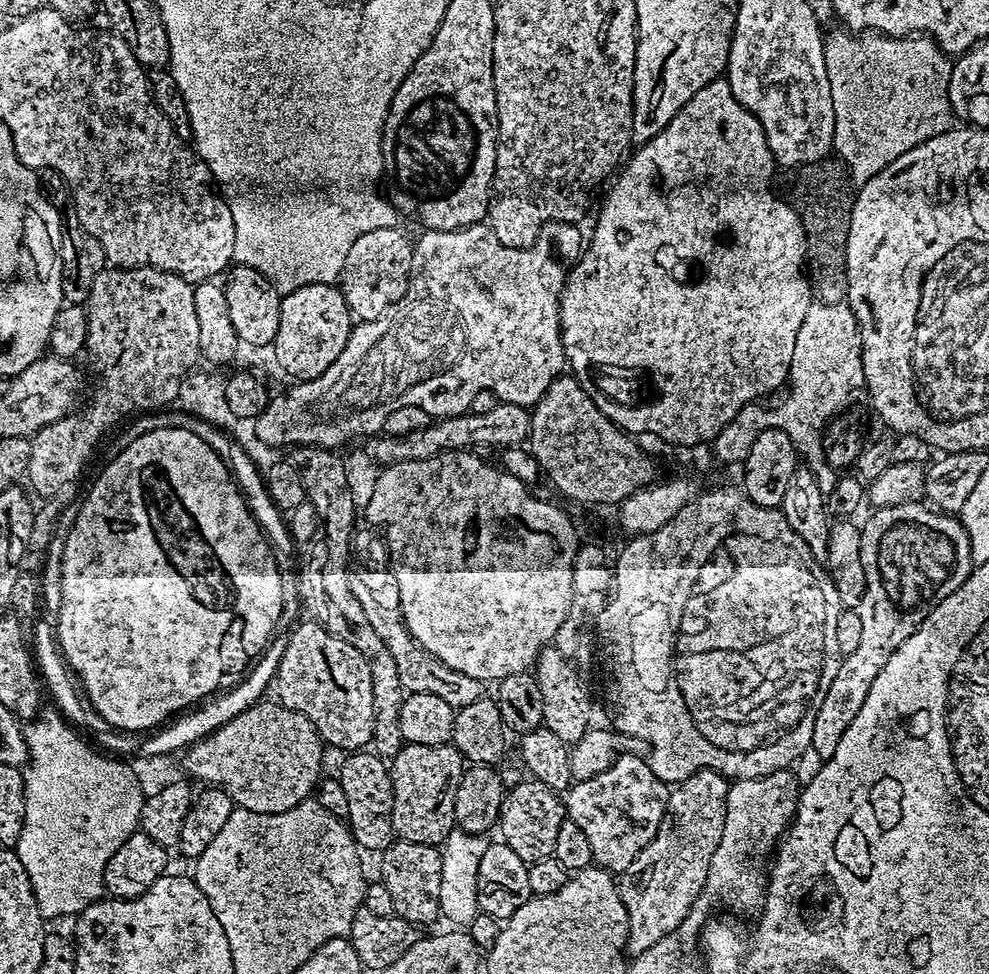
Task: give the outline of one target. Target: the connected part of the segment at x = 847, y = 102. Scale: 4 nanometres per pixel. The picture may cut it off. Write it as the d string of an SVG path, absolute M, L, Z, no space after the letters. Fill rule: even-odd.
M833 27L824 37L826 78L830 82L830 98L834 102L835 155L841 156L848 166L850 180L856 186L865 184L890 162L902 158L906 150L949 131L954 124L948 87L953 61L940 49L935 40L923 35L885 36L857 34L843 27Z

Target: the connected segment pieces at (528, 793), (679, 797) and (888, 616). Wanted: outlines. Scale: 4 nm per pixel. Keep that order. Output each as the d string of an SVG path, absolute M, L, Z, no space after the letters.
M529 778L505 791L498 821L499 839L506 846L510 846L510 850L514 850L514 854L518 854L522 862L533 864L539 860L547 860L552 856L558 830L565 818L566 804L561 793Z
M696 771L675 785L667 800L657 834L631 862L618 880L621 900L629 918L625 949L637 957L662 938L679 931L704 891L710 862L722 838L730 782L716 771Z
M909 502L895 504L889 508L877 508L868 521L863 521L860 537L862 538L862 570L866 570L866 594L862 594L859 611L862 618L862 639L859 647L849 656L843 657L838 666L838 674L834 674L834 682L830 682L830 690L826 690L826 698L822 698L822 706L818 706L818 714L814 718L814 734L812 747L818 750L823 761L834 754L842 734L846 734L846 726L854 722L854 714L862 710L862 702L866 702L866 694L870 694L870 686L874 686L874 678L882 674L882 666L890 662L890 658L918 630L918 626L925 620L936 605L941 604L954 590L958 590L968 581L973 570L972 555L970 554L970 538L966 534L964 525L959 519L952 518L948 524L948 540L923 528L920 523L924 515L930 511L924 502Z

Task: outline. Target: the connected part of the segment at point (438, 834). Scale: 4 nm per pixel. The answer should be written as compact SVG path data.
M451 742L447 744L405 743L398 754L391 757L392 789L394 790L394 830L399 839L406 842L443 845L448 835L456 828L454 798L458 794L458 782L464 776L466 761Z

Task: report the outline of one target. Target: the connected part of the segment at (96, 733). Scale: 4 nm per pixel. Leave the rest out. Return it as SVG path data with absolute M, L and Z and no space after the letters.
M48 634L48 636L37 638L36 648L34 644L34 664L38 669L39 679L42 681L47 695L49 692L52 695L53 702L56 703L53 704L55 711L59 712L73 728L87 734L101 749L107 750L116 758L128 758L124 756L132 756L135 752L139 753L143 749L145 737L141 733L119 731L113 728L112 725L107 724L92 709L92 703L84 695L77 677L74 675L72 669L69 668L67 660L64 658L64 653L58 647L58 641L55 635Z

